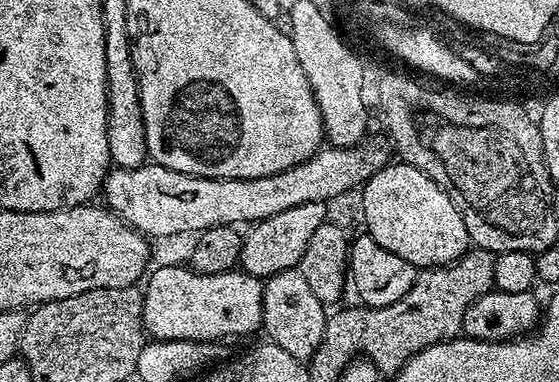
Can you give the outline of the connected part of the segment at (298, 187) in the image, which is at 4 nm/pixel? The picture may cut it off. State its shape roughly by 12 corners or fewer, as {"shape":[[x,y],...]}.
{"shape":[[384,137],[318,149],[258,178],[110,169],[104,205],[153,238],[267,216],[364,187]]}

